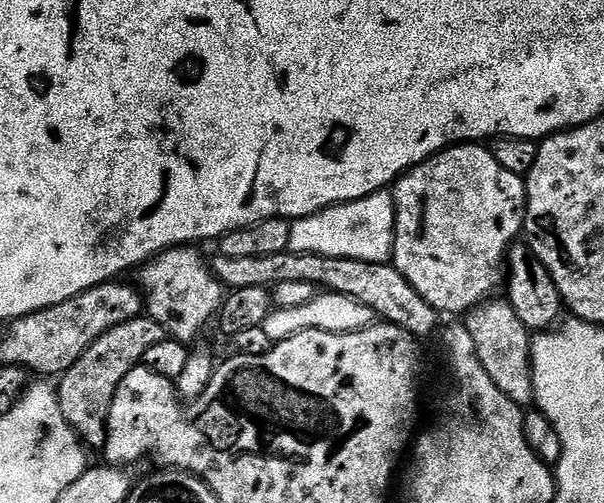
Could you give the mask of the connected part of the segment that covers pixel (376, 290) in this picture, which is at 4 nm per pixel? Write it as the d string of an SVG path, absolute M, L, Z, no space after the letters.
M285 251L272 253L272 257L224 257L215 254L212 259L212 270L221 281L223 288L239 291L253 287L273 288L276 283L284 281L308 281L315 289L326 293L346 295L364 305L367 312L374 311L379 320L402 327L408 334L419 341L425 341L429 335L438 331L440 313L389 262L369 263L348 257L328 257L316 253Z

